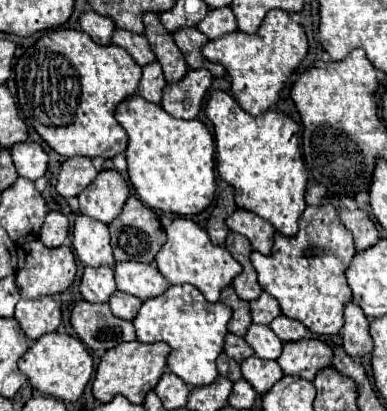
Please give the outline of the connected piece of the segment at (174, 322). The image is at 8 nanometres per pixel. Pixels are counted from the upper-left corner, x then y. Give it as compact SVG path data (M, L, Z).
M180 284L170 286L162 296L146 300L134 318L134 326L140 342L166 342L172 348L168 356L170 372L180 376L188 386L208 386L218 378L216 358L222 352L230 318L232 310L228 306L220 302L210 304L194 286Z

